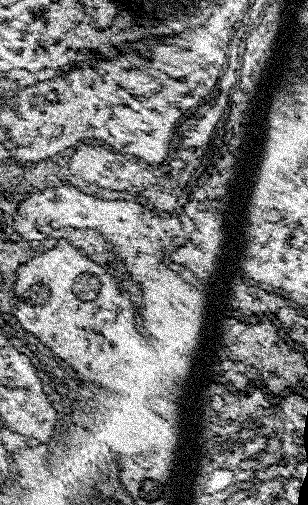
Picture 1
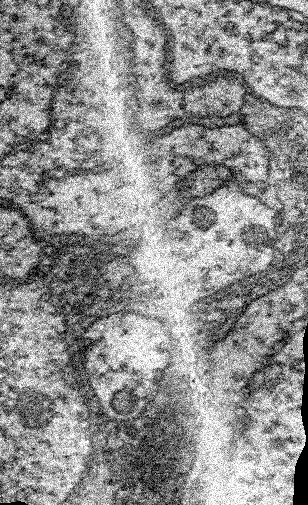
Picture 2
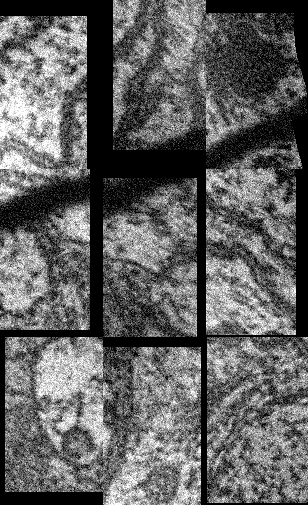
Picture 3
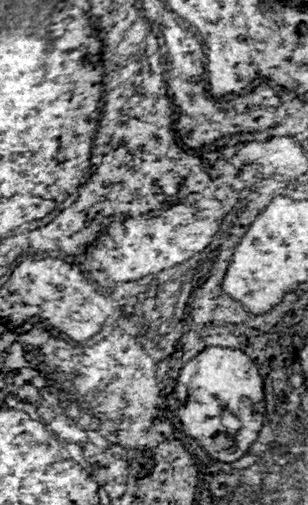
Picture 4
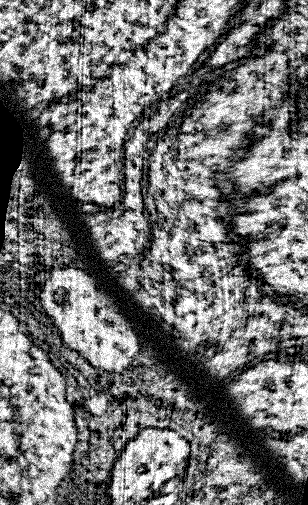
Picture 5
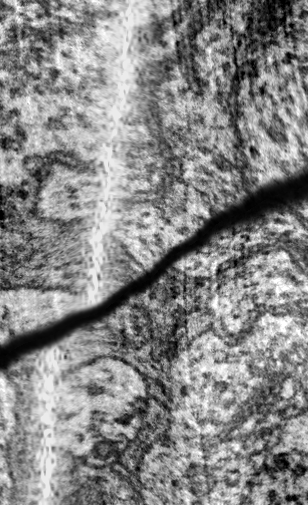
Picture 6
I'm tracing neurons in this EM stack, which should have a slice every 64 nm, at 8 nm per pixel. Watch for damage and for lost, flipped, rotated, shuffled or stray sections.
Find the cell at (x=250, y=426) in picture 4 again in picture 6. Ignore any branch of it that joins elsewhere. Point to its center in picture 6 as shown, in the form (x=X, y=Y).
(x=88, y=403)

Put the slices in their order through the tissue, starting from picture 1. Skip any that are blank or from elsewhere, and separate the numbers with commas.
1, 2, 3, 4, 5, 6

